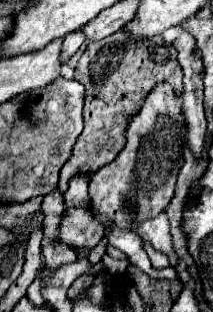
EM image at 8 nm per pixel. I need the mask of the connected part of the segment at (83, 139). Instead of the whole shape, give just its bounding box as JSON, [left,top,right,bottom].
[58,30,182,192]

